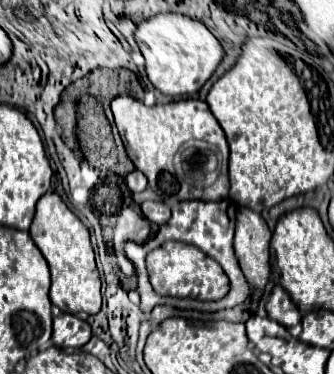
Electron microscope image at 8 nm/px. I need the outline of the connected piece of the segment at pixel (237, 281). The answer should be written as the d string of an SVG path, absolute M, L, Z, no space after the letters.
M184 200L184 202L178 202L174 208L172 208L172 218L160 226L158 234L144 242L144 244L136 244L136 242L126 242L126 256L134 262L136 266L136 272L138 272L138 294L140 294L140 310L144 314L152 312L154 306L158 304L170 304L170 306L176 306L176 308L192 308L196 300L192 298L162 298L160 294L156 294L152 290L152 284L148 282L148 272L146 272L146 254L152 252L154 248L162 246L164 242L168 240L178 240L178 242L184 242L184 244L192 244L196 248L200 248L204 254L208 254L210 258L214 258L222 270L226 272L226 276L230 278L230 292L226 294L226 298L220 298L216 302L204 302L206 308L200 308L200 310L206 310L206 312L216 312L220 308L234 308L238 304L246 304L252 296L252 286L250 282L246 280L240 264L238 264L238 258L236 258L236 252L234 252L234 224L236 224L236 206L234 202L230 200L218 200L218 202L204 202L204 200Z

